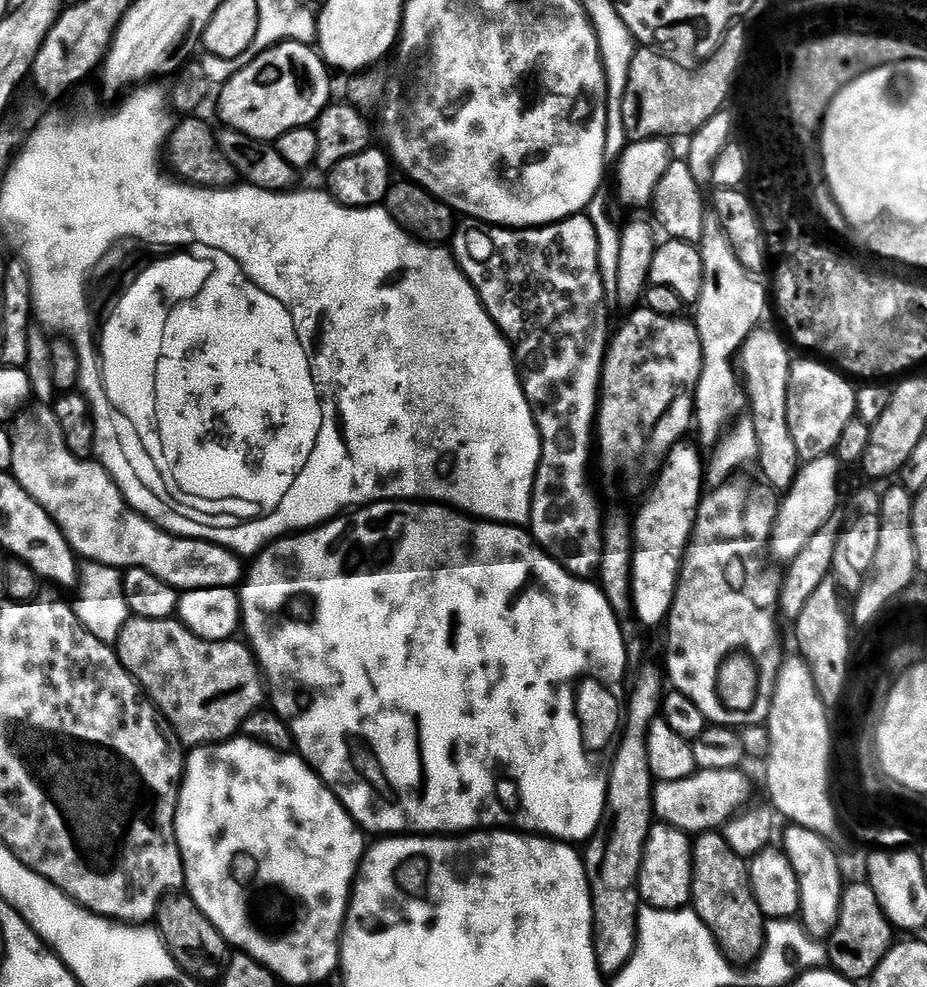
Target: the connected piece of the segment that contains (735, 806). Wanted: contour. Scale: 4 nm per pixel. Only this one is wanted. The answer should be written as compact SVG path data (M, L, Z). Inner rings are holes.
M702 768L690 778L684 778L682 782L657 783L652 797L655 815L671 828L689 834L723 829L724 825L745 807L743 804L752 796L752 784L742 773L740 768L730 770Z

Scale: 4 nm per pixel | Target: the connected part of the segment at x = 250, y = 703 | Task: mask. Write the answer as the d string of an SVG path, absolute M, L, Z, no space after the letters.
M132 616L122 626L114 647L124 669L159 709L163 719L172 723L181 742L203 746L233 739L243 729L246 718L261 711L260 703L263 700L265 703L262 669L251 647L238 641L204 640L176 618L151 620Z

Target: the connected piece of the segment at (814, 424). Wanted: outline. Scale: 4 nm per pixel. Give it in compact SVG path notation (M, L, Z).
M816 358L804 359L808 360L797 359L788 373L788 425L801 461L807 462L835 453L846 422L857 419L857 389L835 367Z

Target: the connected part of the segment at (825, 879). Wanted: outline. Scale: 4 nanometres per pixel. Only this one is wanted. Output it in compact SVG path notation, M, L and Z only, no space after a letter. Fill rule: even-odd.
M788 826L784 832L782 850L790 858L790 866L794 866L794 874L798 874L800 887L800 915L805 930L813 938L831 936L840 913L840 896L846 887L846 881L840 875L840 861L837 849L832 849L829 839L819 836L817 832Z

